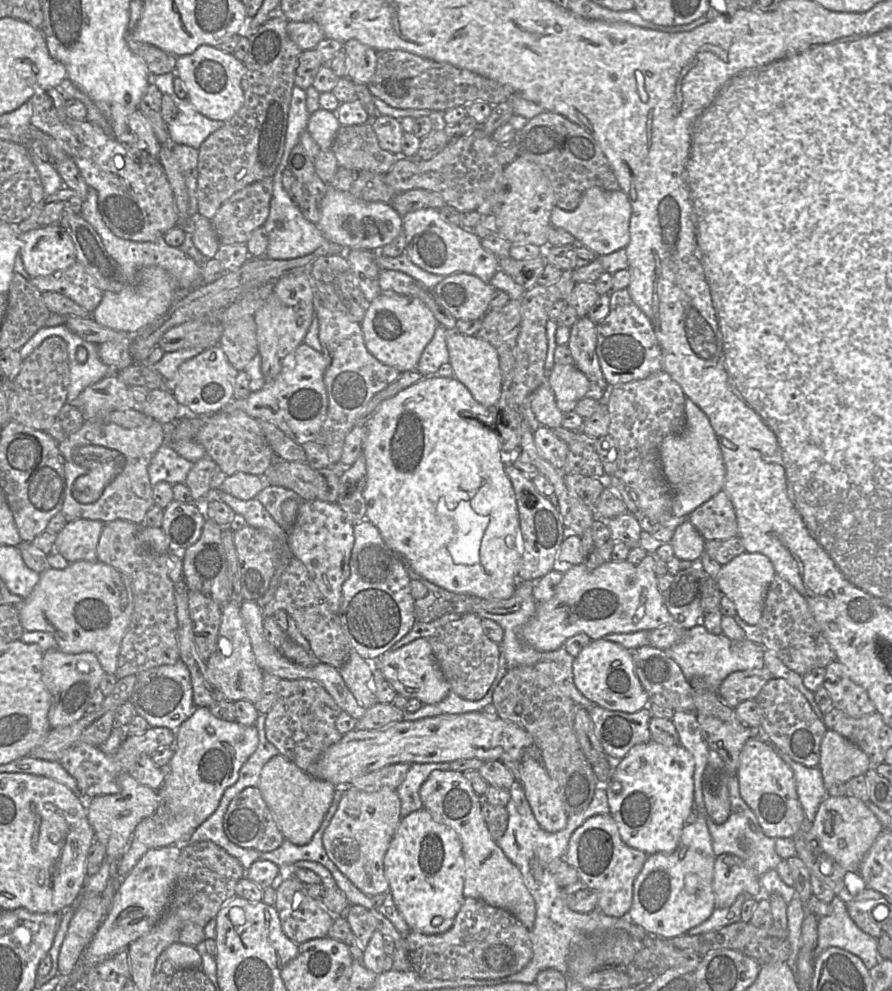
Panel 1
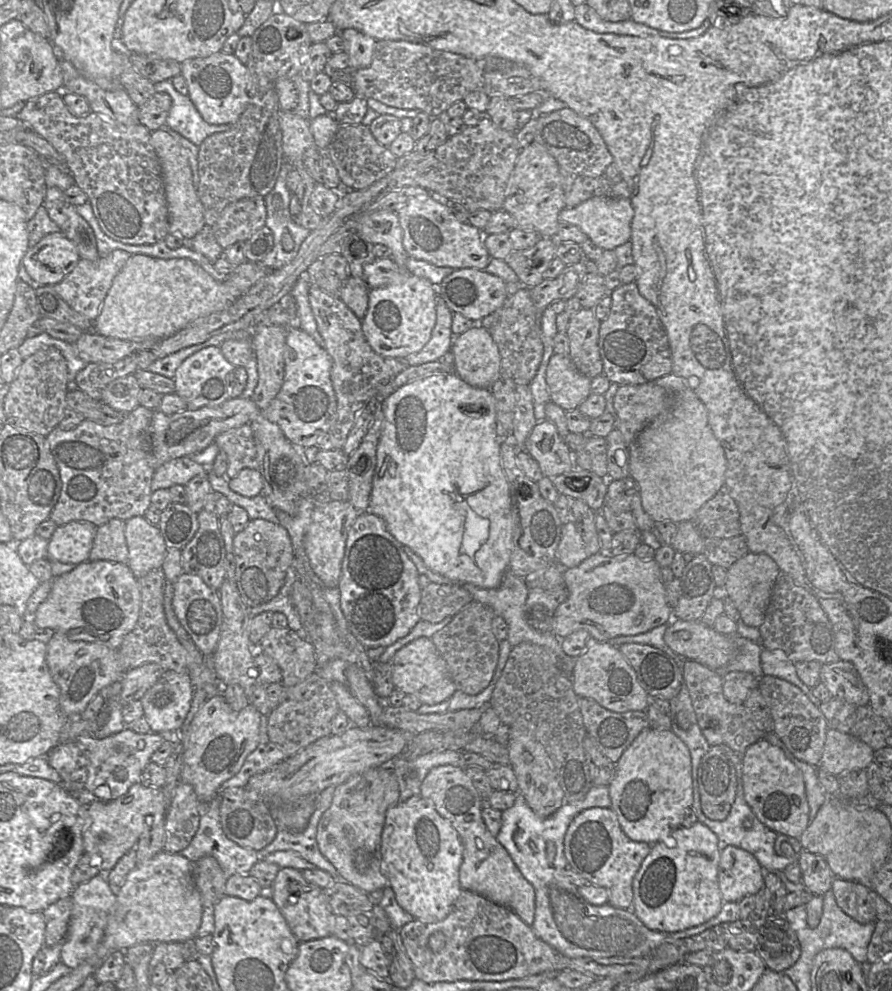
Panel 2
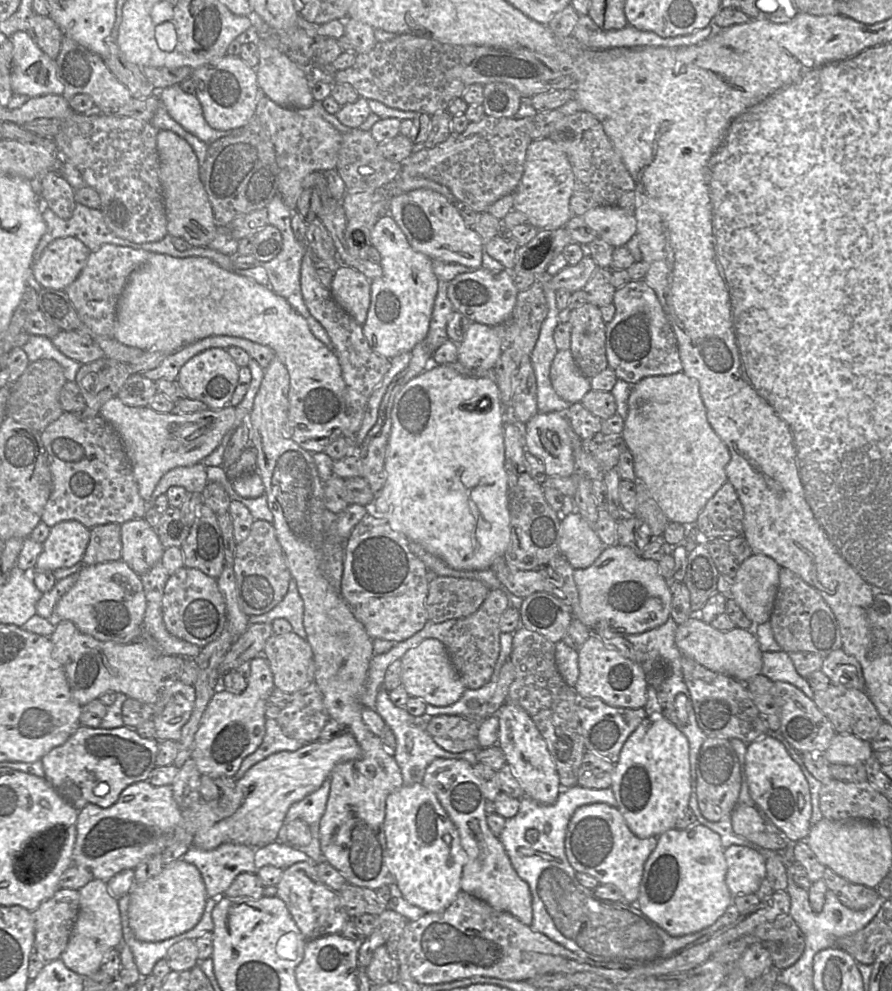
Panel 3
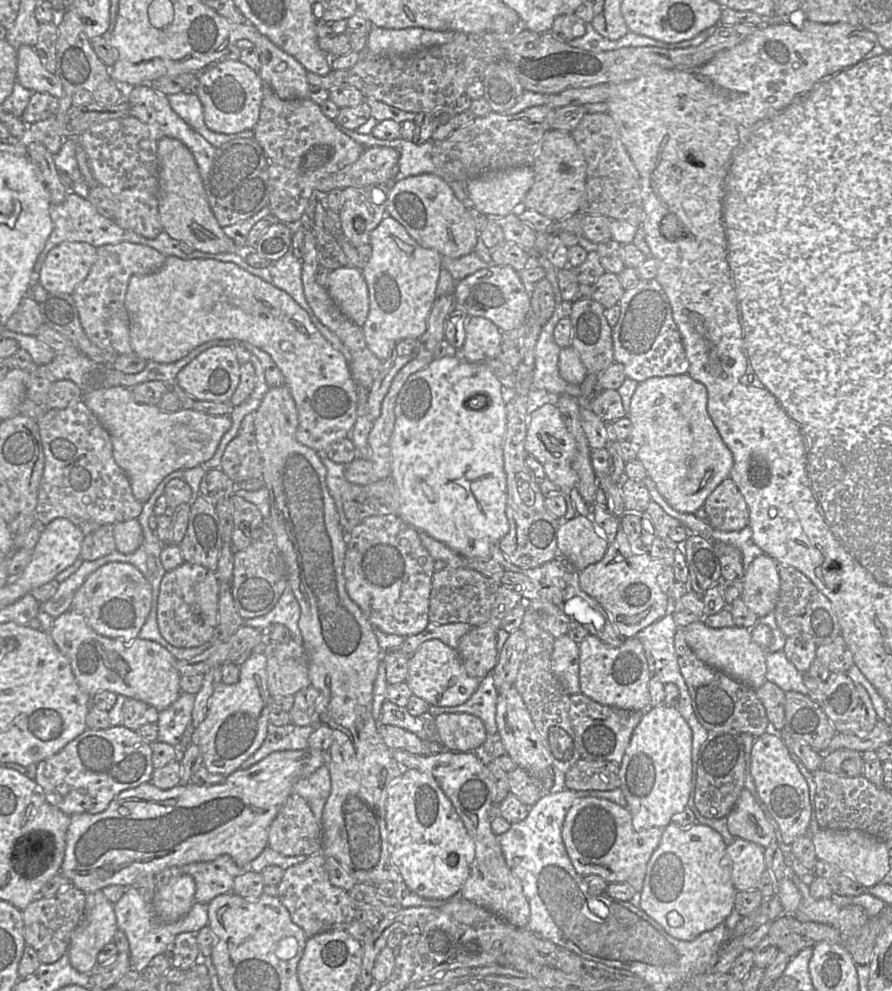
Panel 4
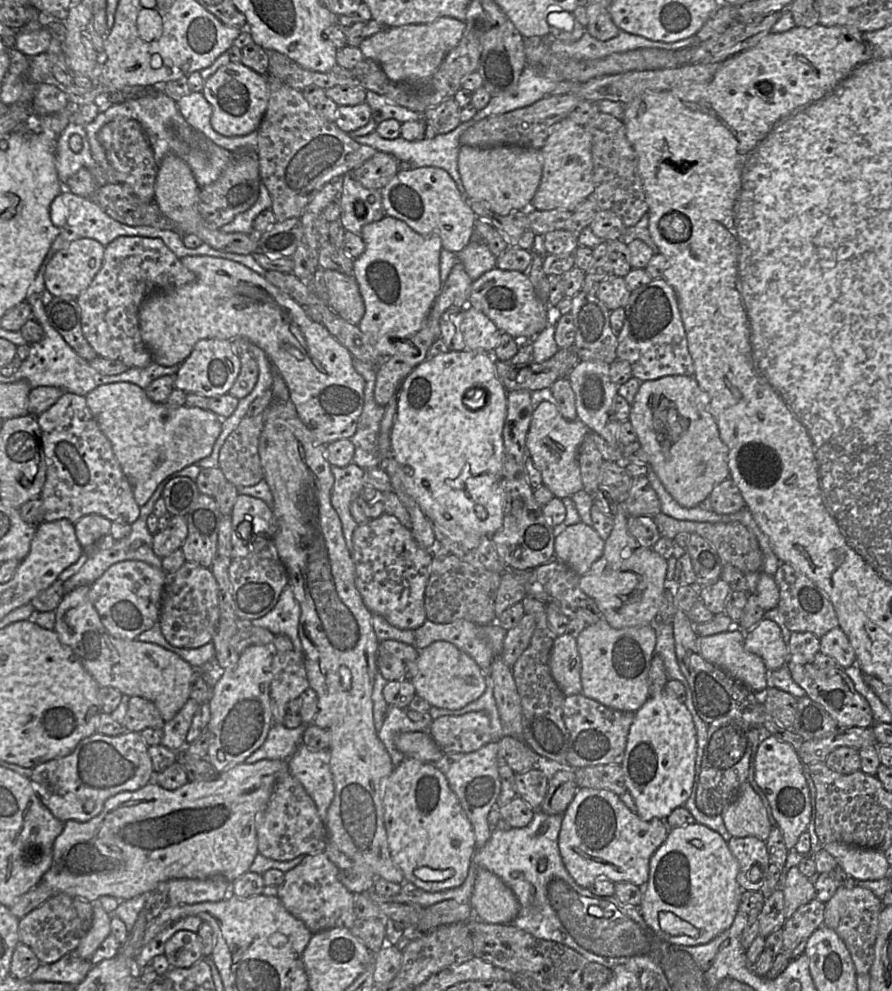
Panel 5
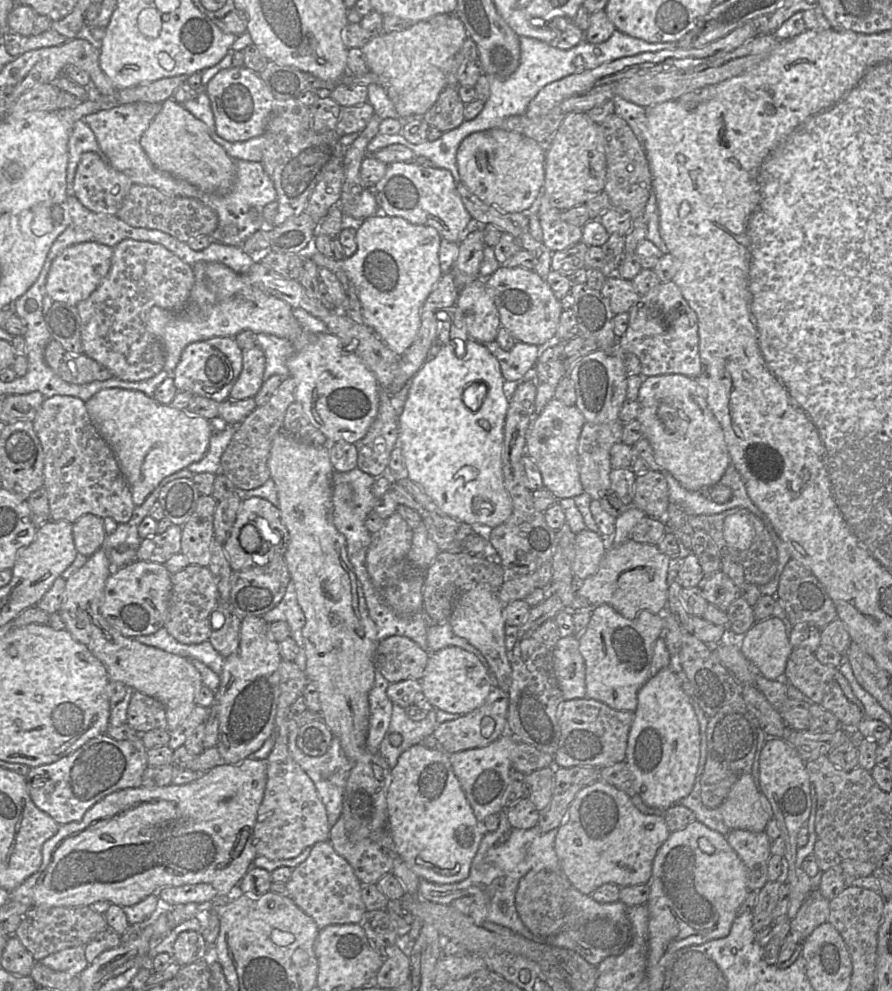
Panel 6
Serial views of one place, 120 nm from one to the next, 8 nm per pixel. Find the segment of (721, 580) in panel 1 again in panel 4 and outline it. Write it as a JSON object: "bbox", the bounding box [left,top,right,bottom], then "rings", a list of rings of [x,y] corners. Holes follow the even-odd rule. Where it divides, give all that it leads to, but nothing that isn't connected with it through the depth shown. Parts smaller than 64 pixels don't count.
{"bbox":[741,554,780,617],"rings":[[[762,554],[748,566],[743,577],[741,599],[758,617],[774,611],[780,592],[778,563]]]}

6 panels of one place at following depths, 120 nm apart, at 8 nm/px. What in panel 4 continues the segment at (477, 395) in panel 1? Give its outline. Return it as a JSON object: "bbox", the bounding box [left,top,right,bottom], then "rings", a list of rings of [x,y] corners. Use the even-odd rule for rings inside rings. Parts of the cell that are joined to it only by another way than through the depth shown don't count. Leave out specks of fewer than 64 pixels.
{"bbox":[459,316,502,363],"rings":[[[469,316],[465,323],[465,342],[459,355],[467,362],[480,363],[497,358],[502,331],[490,320]]]}

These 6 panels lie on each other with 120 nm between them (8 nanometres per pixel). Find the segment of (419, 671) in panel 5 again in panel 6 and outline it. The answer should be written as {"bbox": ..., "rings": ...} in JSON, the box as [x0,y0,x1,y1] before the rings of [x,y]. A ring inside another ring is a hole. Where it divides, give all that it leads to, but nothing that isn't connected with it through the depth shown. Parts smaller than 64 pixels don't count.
{"bbox":[420,646,493,715],"rings":[[[456,646],[430,653],[420,683],[423,694],[434,709],[458,715],[481,706],[493,688],[490,676],[477,656]]]}

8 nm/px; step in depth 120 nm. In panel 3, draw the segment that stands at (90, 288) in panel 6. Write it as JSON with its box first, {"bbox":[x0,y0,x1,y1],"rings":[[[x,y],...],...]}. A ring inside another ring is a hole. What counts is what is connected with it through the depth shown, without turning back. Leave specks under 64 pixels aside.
{"bbox":[32,237,90,290],"rings":[[[75,237],[57,238],[45,247],[40,258],[32,264],[32,273],[42,288],[65,290],[86,265],[90,252],[88,247]]]}

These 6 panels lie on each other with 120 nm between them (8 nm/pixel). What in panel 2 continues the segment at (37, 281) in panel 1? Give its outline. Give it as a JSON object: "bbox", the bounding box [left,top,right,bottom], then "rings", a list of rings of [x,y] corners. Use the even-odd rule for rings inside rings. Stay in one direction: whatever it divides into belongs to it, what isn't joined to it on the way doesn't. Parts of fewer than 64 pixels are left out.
{"bbox":[53,249,131,322],"rings":[[[116,249],[96,261],[80,258],[75,268],[59,283],[53,285],[53,288],[72,309],[84,315],[91,322],[94,322],[100,313],[113,279],[130,256],[131,254],[127,251]]]}

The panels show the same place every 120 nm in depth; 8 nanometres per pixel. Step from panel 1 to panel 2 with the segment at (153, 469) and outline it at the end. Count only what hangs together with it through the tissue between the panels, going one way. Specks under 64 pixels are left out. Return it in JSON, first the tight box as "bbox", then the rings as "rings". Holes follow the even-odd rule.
{"bbox":[151,457,206,491],"rings":[[[189,457],[172,459],[154,471],[151,481],[151,491],[169,489],[173,485],[185,486],[193,477],[206,471],[206,467]]]}

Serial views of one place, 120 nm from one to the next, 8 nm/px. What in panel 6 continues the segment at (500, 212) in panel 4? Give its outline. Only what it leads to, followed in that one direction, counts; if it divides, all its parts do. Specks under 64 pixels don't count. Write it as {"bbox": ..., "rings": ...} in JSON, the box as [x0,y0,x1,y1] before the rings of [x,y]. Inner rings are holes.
{"bbox":[457,128,545,213],"rings":[[[493,128],[466,137],[457,152],[461,182],[486,204],[506,213],[527,212],[542,194],[545,147],[516,132]]]}

